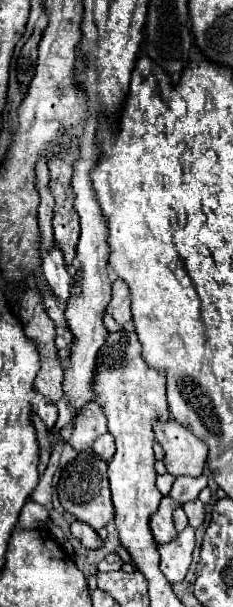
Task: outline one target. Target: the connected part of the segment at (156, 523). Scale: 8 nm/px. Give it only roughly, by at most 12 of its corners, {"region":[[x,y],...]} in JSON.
{"region":[[163,498],[151,516],[151,532],[157,542],[177,536],[171,512],[175,502]]}

